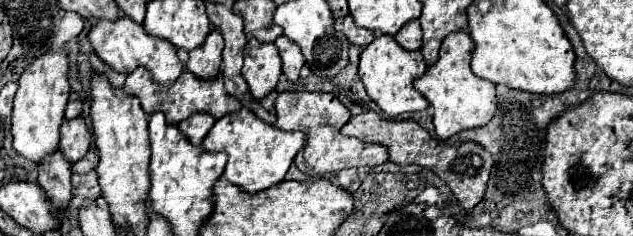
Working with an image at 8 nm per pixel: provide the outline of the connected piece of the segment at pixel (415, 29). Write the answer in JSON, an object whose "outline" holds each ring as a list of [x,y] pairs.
{"outline":[[[413,19],[407,25],[403,25],[403,29],[399,29],[399,33],[395,35],[395,41],[403,49],[409,49],[409,51],[421,49],[421,27],[419,27],[419,21]]]}

